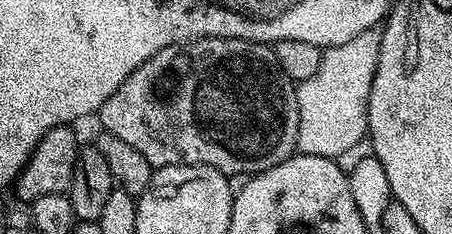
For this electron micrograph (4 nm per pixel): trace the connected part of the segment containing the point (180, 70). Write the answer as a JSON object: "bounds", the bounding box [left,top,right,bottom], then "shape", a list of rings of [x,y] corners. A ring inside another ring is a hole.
{"bounds":[98,39,298,177],"shape":[[[190,39],[187,43],[175,43],[147,59],[110,97],[100,106],[98,120],[100,127],[108,131],[121,141],[126,141],[133,149],[138,149],[146,161],[150,161],[153,169],[157,167],[173,167],[174,165],[202,165],[213,167],[229,177],[251,177],[260,172],[278,165],[282,161],[292,158],[296,151],[296,138],[298,137],[298,101],[296,100],[296,87],[292,80],[286,77],[284,70],[278,65],[276,52],[271,46],[262,43],[251,43],[245,39]]]}

